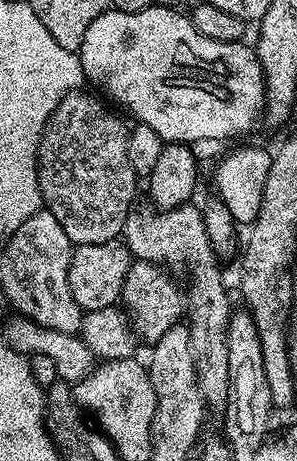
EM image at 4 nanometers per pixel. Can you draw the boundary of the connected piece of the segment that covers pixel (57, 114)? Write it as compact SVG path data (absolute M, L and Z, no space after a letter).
M81 90L59 102L40 134L38 182L44 207L57 217L72 245L101 244L120 237L139 182L129 162L129 134L127 124Z

